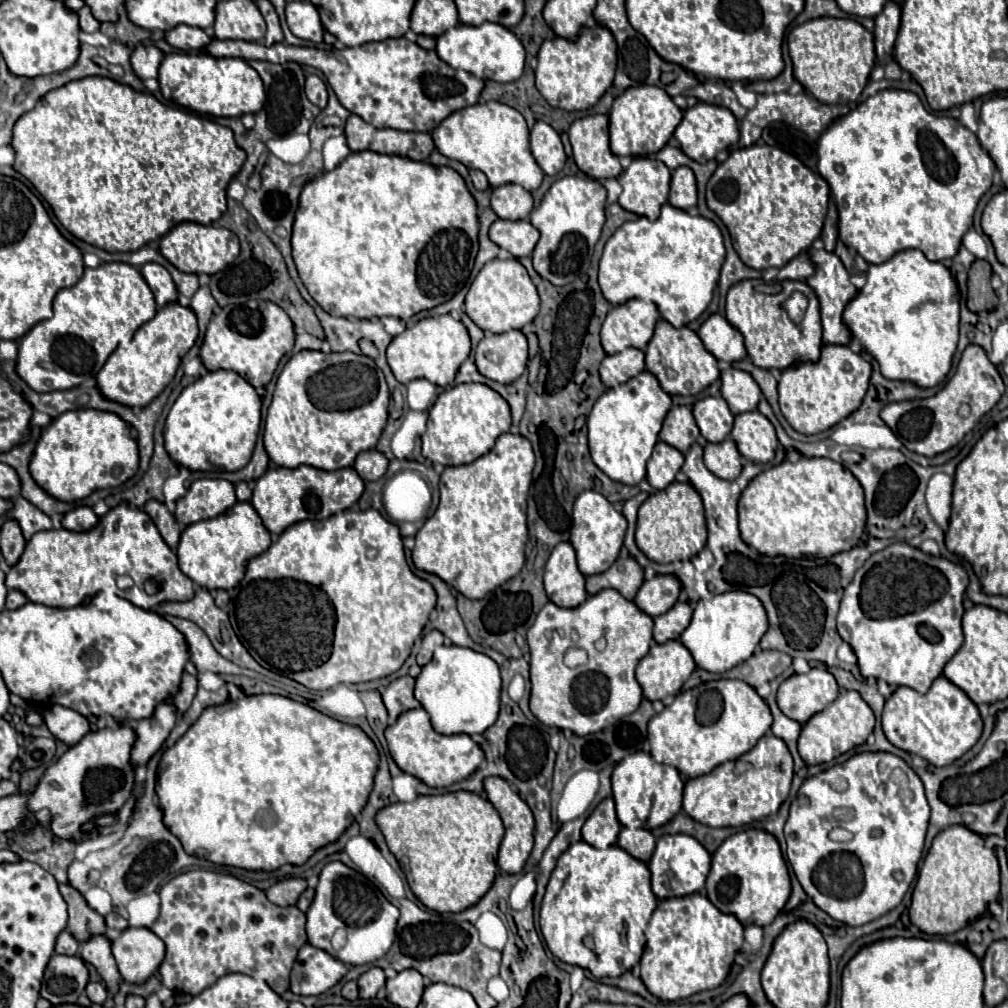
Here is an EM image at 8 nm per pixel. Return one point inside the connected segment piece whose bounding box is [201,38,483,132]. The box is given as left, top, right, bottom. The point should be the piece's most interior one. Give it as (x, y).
(395, 84)

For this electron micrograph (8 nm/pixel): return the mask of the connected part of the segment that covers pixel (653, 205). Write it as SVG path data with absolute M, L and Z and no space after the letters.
M635 158L617 178L623 192L619 204L637 216L657 220L661 206L669 196L671 170L653 158Z

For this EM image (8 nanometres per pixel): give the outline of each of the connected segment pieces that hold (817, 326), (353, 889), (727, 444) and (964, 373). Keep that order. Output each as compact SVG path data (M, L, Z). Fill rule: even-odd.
M741 280L739 284L729 288L727 306L725 306L727 322L737 328L745 338L745 348L749 358L759 368L777 368L785 370L795 364L817 362L823 342L821 342L821 320L819 320L819 300L813 288L803 280L783 280L783 282L763 282L763 280ZM801 290L807 292L809 306L803 316L803 322L797 326L789 320L789 316L779 308L779 304L791 296L791 292Z
M329 862L321 870L319 886L315 888L315 898L307 912L307 936L311 946L329 952L343 964L359 966L375 962L387 954L395 940L397 918L399 910L381 894L373 882L343 862ZM337 928L347 930L347 944L339 952L331 948L331 936Z
M733 440L705 444L705 466L723 480L735 480L741 474L741 454Z
M969 344L961 356L955 376L941 388L941 392L925 400L885 404L881 418L895 432L895 436L899 436L907 450L931 458L957 446L963 436L975 428L981 416L985 416L999 402L1003 392L1005 384L1001 380L1001 374L991 364L985 350L977 344Z

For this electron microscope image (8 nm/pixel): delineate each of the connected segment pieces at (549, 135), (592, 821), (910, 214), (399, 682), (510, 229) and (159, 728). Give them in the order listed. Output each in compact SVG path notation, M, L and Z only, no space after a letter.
M537 122L531 130L531 154L549 176L559 174L567 158L559 134L545 122Z
M605 798L585 820L581 828L581 836L587 844L595 848L607 848L615 844L619 830L621 830L621 824L615 814L613 798Z
M881 90L875 96L867 98L865 102L861 102L855 110L851 110L847 116L841 116L839 120L835 120L819 138L819 162L817 162L817 170L819 174L827 180L835 202L837 202L837 210L839 210L839 238L843 240L843 244L847 248L853 248L859 256L863 256L869 264L883 264L885 260L889 260L893 254L907 250L907 248L917 248L921 250L929 260L933 262L941 262L945 258L953 258L961 246L961 238L965 236L965 232L971 228L973 224L973 214L975 208L979 204L979 198L991 188L991 180L993 180L993 172L995 172L995 162L991 160L991 156L981 148L977 136L965 128L959 120L949 118L949 116L939 116L939 114L929 114L919 96L913 92L905 92L905 90Z
M403 676L391 682L383 690L383 702L389 712L389 724L395 724L399 714L421 706L419 700L413 696L413 686L415 686L415 680L411 676Z
M495 220L489 228L489 238L499 246L509 250L515 258L531 256L539 232L531 226L529 220Z
M161 704L151 718L135 722L131 764L133 766L147 764L153 758L153 754L163 746L173 726L175 726L175 708L171 704Z

